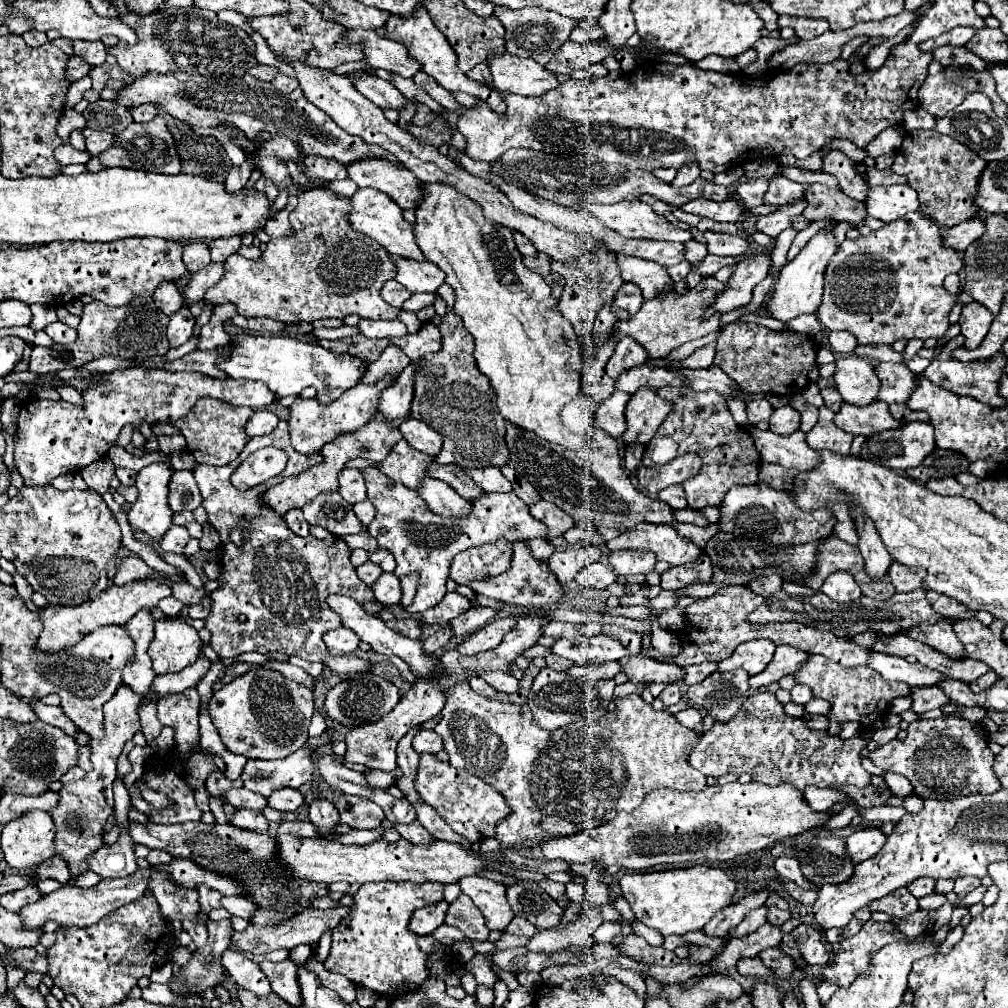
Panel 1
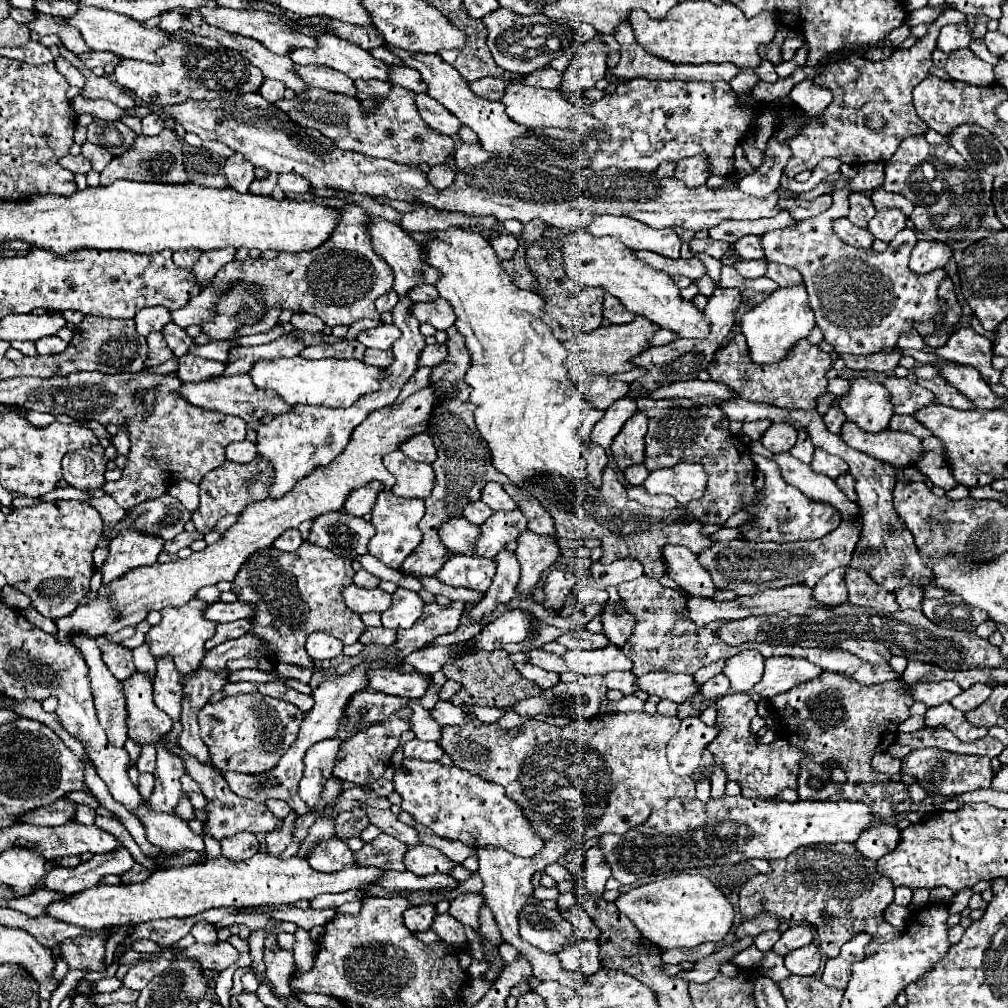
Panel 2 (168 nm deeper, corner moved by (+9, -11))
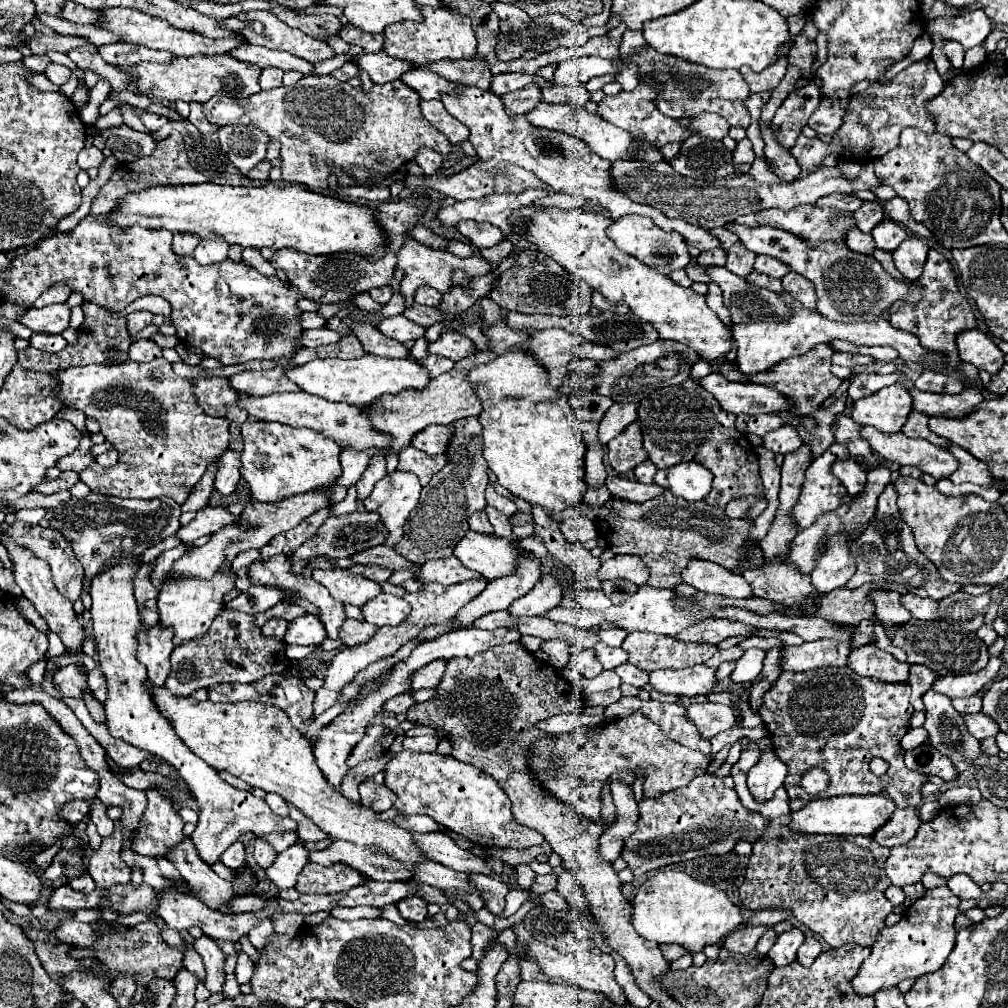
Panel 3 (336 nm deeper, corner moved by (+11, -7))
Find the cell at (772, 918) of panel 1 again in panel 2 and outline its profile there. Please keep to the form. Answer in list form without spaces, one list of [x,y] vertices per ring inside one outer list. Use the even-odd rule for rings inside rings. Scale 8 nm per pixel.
[[[772,930],[772,932],[762,932],[760,936],[756,936],[756,946],[758,946],[758,950],[762,950],[762,952],[768,952],[768,950],[772,950],[772,946],[778,942],[778,938],[780,938],[780,930]]]

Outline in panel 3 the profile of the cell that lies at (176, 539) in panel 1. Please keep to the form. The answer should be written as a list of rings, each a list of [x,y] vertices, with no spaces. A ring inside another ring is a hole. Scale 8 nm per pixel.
[[[206,506],[204,510],[206,510],[206,512],[200,512],[200,510],[198,510],[198,512],[196,512],[196,518],[194,518],[190,524],[186,524],[186,526],[182,526],[182,528],[178,530],[176,536],[180,538],[180,542],[190,544],[190,542],[194,542],[194,540],[200,538],[200,536],[214,534],[214,532],[218,532],[220,528],[224,528],[224,526],[228,526],[228,524],[240,522],[240,516],[228,514],[226,508]]]

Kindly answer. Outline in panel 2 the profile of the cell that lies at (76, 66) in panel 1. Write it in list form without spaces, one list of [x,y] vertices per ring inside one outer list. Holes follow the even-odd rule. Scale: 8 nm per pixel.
[[[56,56],[56,58],[54,58],[54,66],[56,66],[56,70],[66,78],[66,82],[68,82],[70,86],[76,86],[76,88],[82,88],[82,86],[84,86],[84,76],[82,76],[68,60],[64,60],[62,56]]]

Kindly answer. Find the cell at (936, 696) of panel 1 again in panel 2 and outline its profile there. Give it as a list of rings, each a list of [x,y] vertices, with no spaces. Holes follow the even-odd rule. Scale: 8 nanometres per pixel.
[[[940,704],[940,706],[928,708],[926,726],[948,728],[962,742],[974,742],[974,740],[980,740],[980,738],[984,738],[988,734],[988,728],[978,728],[978,726],[970,724],[966,720],[964,712],[952,708],[950,704]]]

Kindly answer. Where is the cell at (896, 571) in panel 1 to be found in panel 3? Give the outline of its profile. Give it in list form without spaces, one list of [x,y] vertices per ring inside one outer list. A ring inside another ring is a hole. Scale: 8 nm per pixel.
[[[904,594],[900,596],[900,602],[910,614],[918,620],[936,620],[936,602],[930,598],[920,598],[916,594]]]

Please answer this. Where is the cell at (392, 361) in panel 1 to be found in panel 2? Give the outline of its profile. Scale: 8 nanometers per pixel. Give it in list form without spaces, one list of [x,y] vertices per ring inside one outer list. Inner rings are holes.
[[[366,348],[364,362],[378,366],[378,368],[388,368],[394,362],[394,356],[392,356],[392,350],[370,350],[370,348]]]

